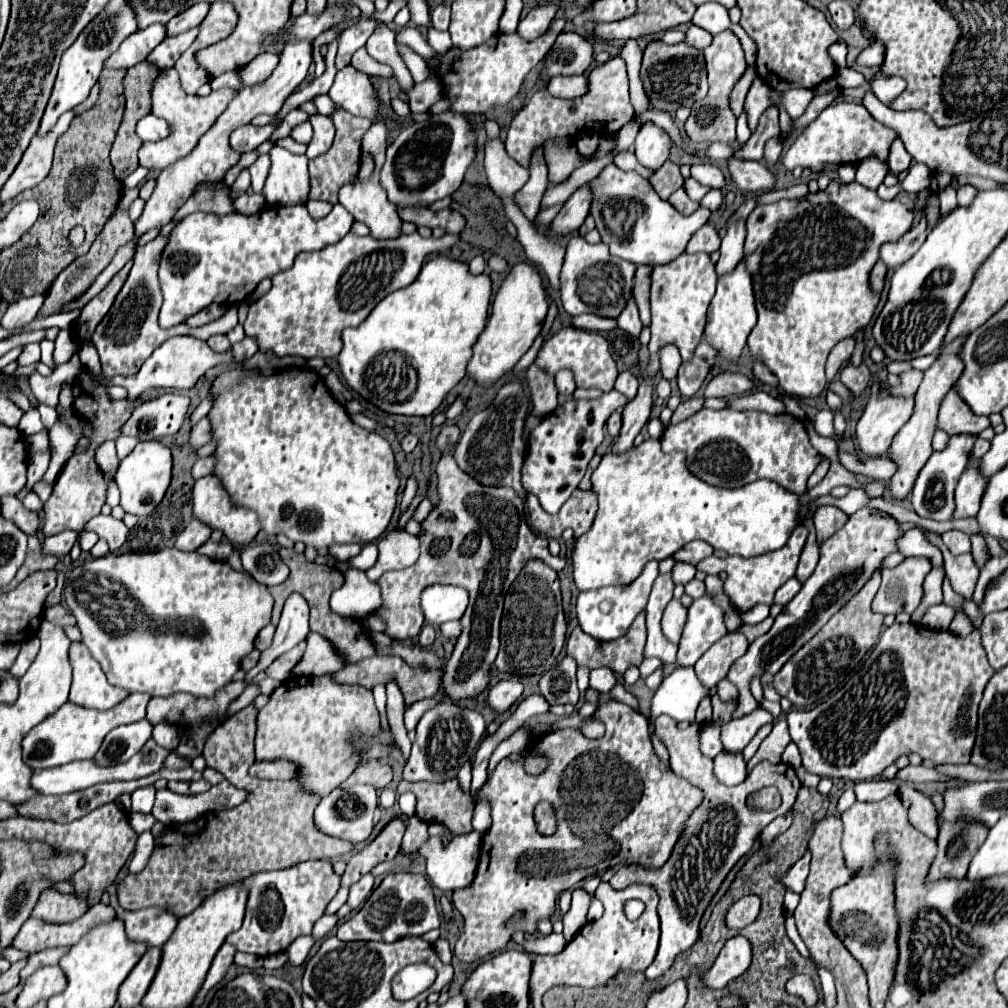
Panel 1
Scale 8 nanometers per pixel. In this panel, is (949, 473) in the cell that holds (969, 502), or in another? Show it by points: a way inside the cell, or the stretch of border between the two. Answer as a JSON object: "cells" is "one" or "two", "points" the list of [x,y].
{"cells":"two","points":[[952,519],[956,507],[954,492],[963,471],[967,468],[970,458],[972,458]]}

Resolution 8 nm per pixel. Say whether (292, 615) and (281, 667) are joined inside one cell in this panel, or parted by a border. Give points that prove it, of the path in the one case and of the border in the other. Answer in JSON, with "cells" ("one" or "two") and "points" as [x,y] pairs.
{"cells":"two","points":[[265,672],[267,667],[277,657],[290,651],[305,640]]}

